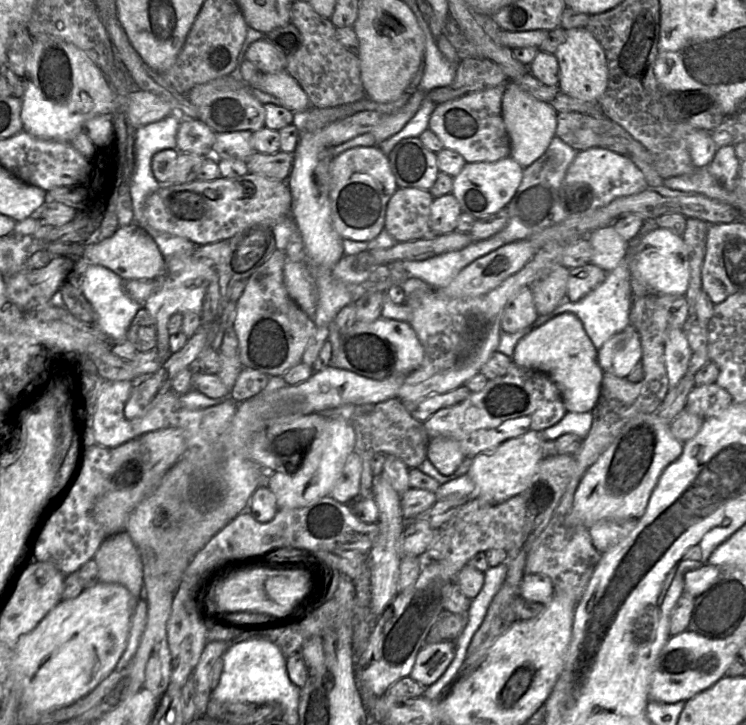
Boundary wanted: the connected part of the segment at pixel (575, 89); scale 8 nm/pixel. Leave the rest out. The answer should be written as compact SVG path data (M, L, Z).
M584 27L566 30L566 38L554 53L559 65L558 87L573 98L599 102L608 83L605 52L594 36Z

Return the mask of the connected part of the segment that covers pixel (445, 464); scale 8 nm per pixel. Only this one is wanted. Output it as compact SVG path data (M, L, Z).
M435 437L430 440L427 459L441 474L454 474L466 458L458 441L447 437Z

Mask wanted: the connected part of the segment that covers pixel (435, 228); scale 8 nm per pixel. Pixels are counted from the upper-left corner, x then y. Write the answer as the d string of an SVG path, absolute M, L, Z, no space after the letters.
M452 194L434 198L430 207L431 233L444 235L456 231L461 213L460 205Z

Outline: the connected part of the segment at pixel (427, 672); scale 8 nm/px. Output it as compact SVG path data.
M455 642L426 644L417 654L410 676L423 686L431 686L448 669L455 657Z

